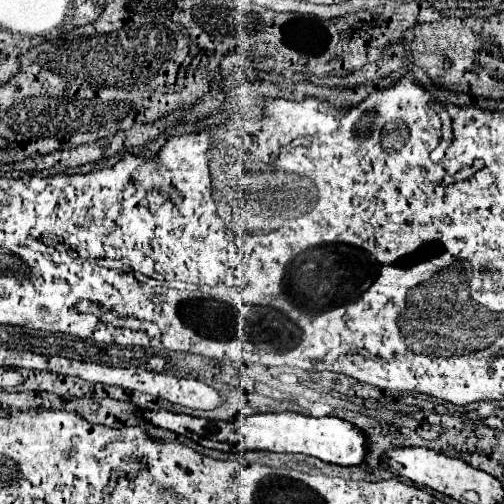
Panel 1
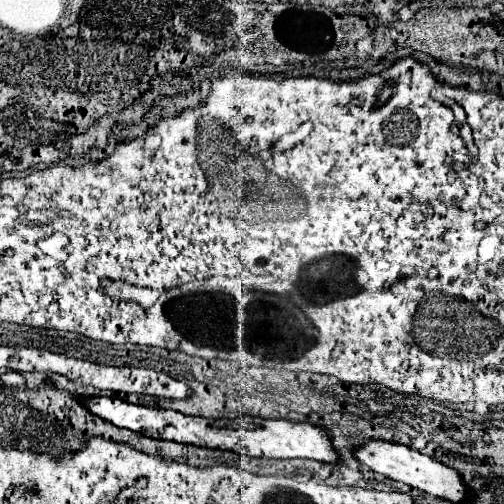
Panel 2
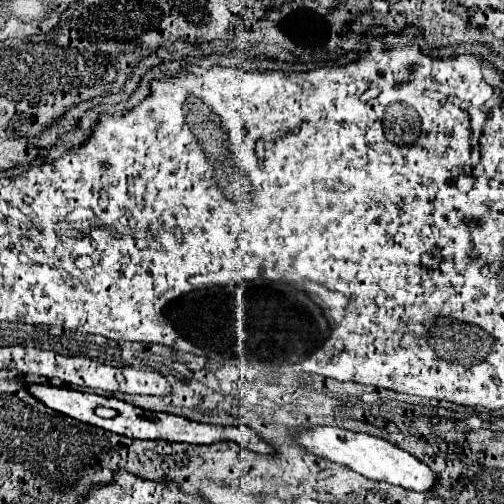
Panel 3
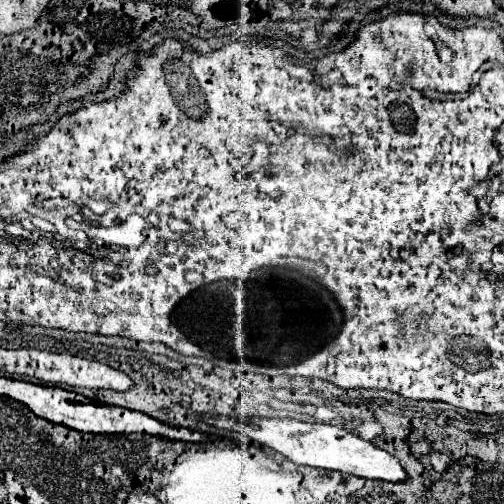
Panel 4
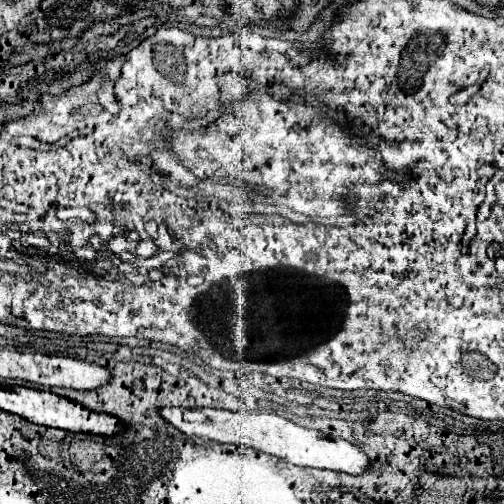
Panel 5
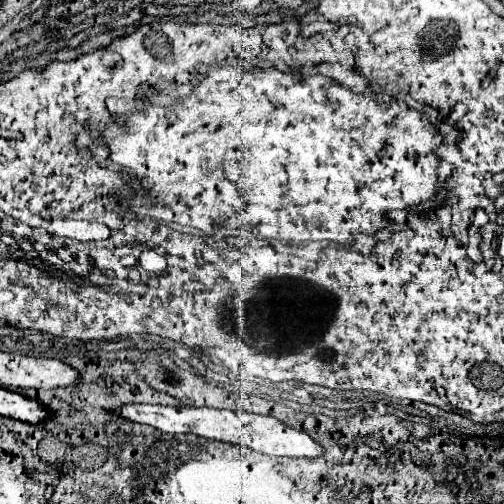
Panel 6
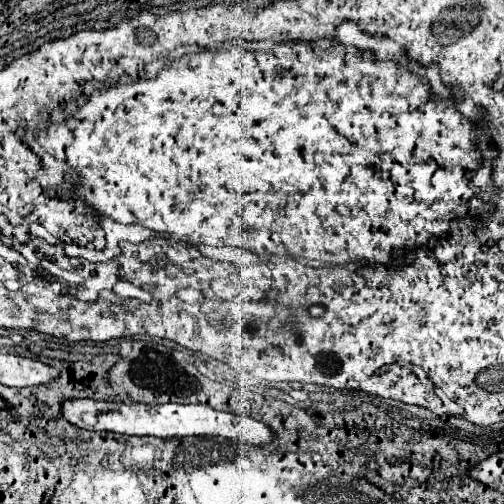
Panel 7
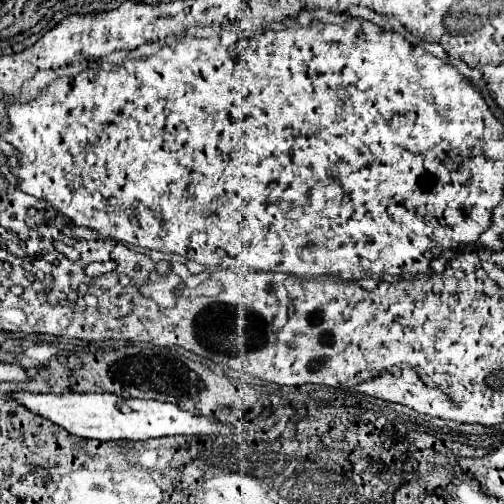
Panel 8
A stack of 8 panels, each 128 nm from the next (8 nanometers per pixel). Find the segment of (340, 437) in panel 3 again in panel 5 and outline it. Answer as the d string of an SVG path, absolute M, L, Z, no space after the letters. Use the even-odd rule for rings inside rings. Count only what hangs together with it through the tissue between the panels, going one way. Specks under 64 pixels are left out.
M162 408L160 416L164 420L168 420L170 424L174 424L184 434L216 440L222 444L226 444L226 442L228 444L246 444L256 450L274 454L296 466L334 470L334 472L344 472L344 474L354 474L354 476L370 470L370 458L366 456L364 450L360 450L360 446L356 446L344 438L328 438L326 434L322 434L318 430L302 428L274 412L252 414L252 412L230 412L230 410L204 408L204 414L208 416L206 422L190 422L184 418L184 412L186 412L184 408Z

